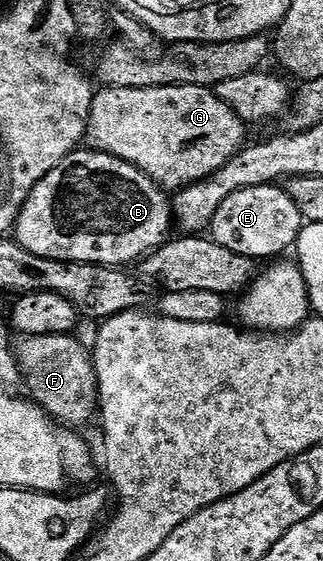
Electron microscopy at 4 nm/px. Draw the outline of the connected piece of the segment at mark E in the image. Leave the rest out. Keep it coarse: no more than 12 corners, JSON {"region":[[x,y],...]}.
{"region":[[281,186],[232,193],[208,235],[255,261],[297,244],[304,220]]}

